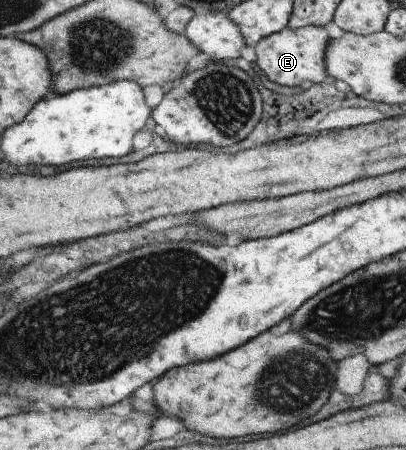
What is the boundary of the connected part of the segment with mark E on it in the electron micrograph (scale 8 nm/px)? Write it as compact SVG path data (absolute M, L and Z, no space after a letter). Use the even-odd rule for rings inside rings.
M306 25L300 28L285 26L257 41L253 46L257 57L255 62L269 81L279 85L298 85L303 79L318 84L327 79L324 53L330 39L324 26Z

